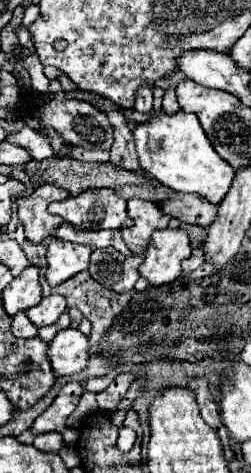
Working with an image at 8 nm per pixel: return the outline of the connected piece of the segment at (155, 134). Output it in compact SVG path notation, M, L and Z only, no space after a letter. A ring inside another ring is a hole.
M152 111L150 119L146 123L138 123L132 135L140 167L162 185L182 193L198 193L214 205L218 205L228 193L228 187L234 179L234 169L212 149L212 143L208 141L194 113L180 111L170 115Z

